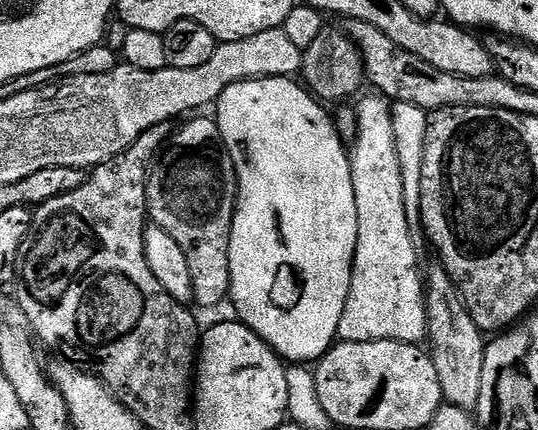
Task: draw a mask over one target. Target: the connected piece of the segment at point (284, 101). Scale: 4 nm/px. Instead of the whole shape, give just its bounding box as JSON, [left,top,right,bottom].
[216,76,358,365]

